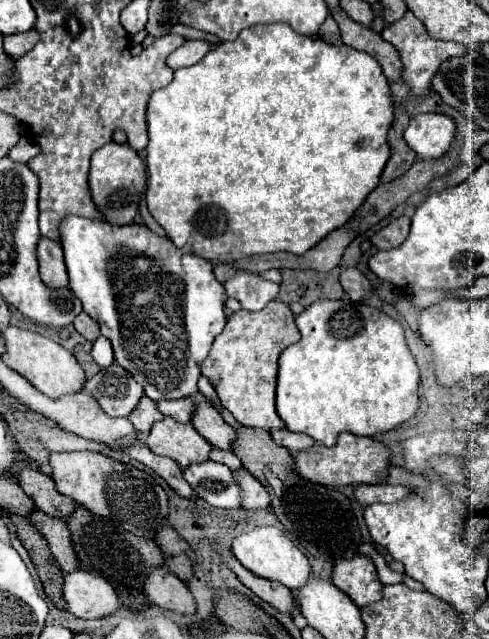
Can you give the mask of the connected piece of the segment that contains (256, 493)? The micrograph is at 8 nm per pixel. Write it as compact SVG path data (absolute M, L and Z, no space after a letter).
M236 470L234 472L236 476L236 482L242 486L244 490L244 500L242 500L242 506L246 510L270 510L270 496L266 492L266 488L246 470Z

